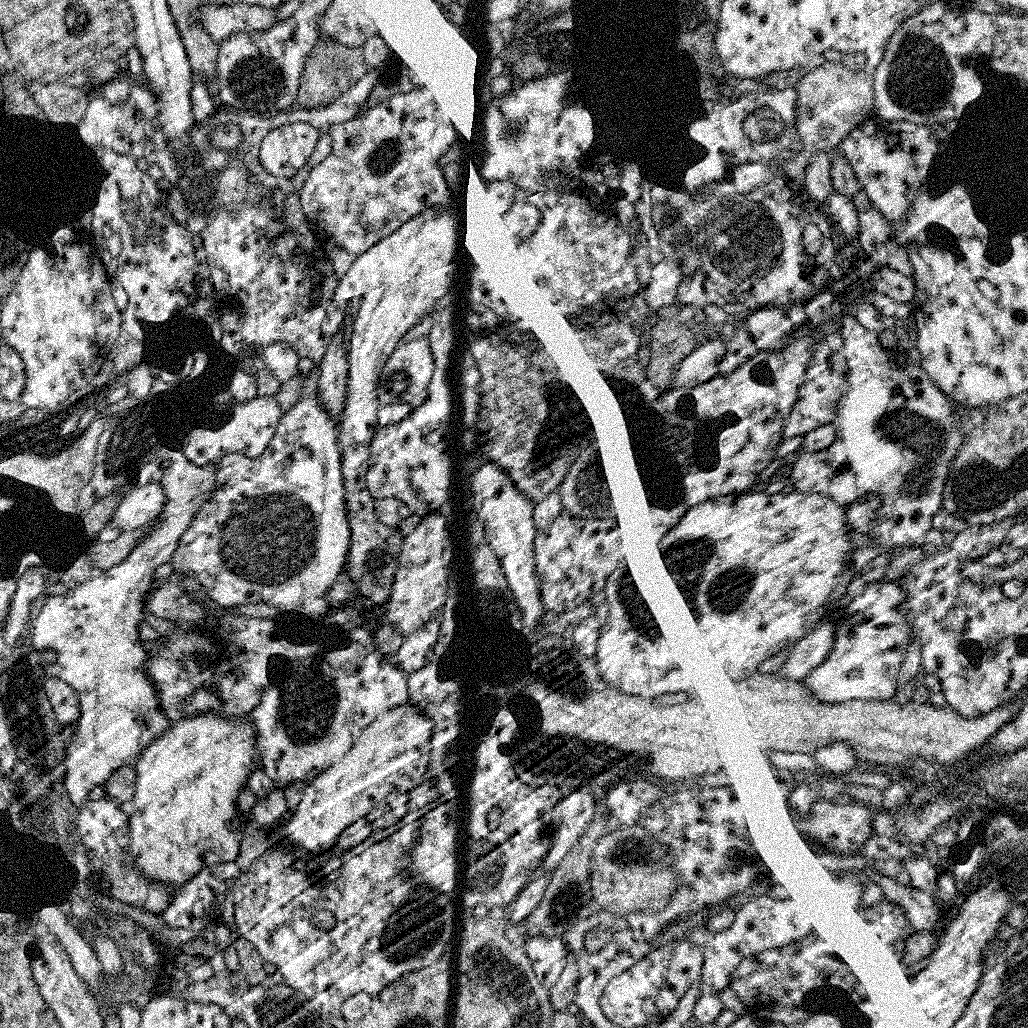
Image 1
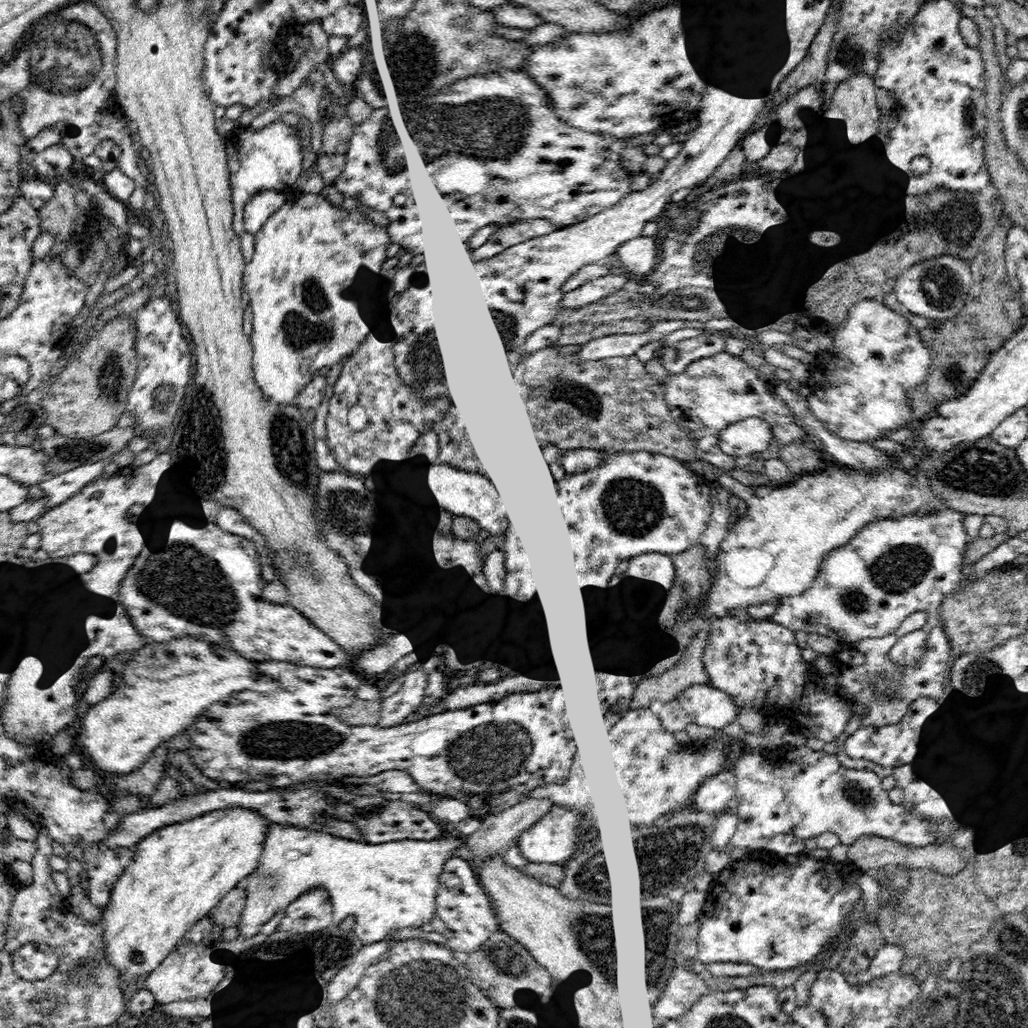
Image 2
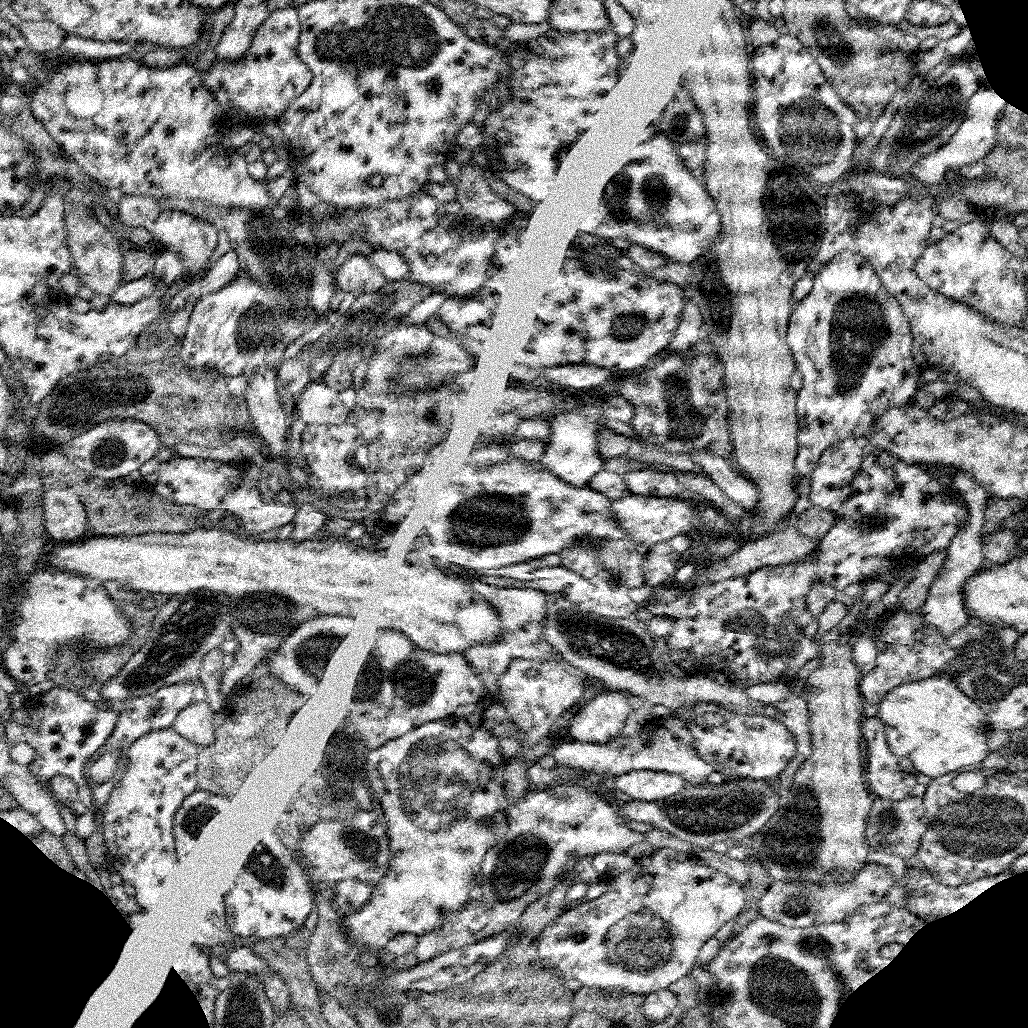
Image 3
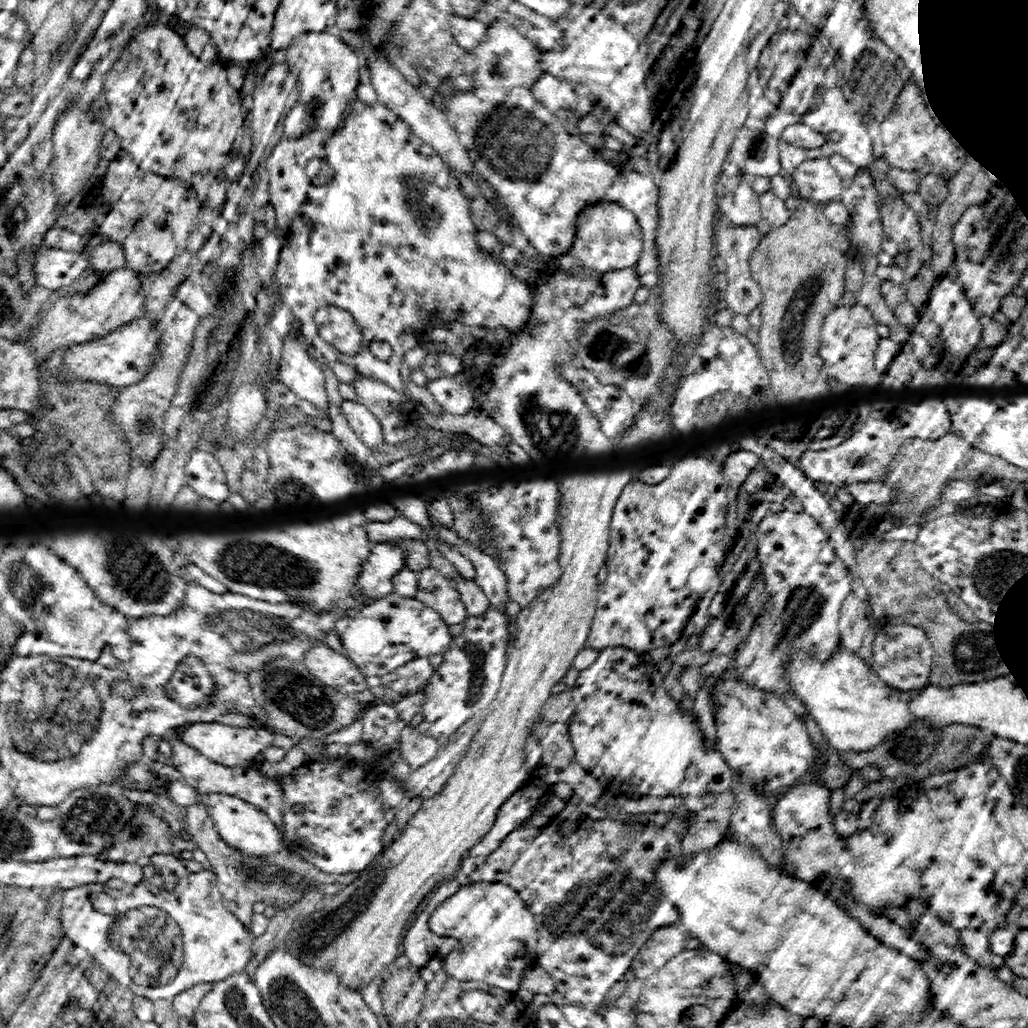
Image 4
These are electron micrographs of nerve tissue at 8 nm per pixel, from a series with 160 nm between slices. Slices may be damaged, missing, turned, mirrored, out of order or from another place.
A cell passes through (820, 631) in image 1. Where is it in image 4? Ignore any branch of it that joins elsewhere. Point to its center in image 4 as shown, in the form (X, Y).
(607, 238)

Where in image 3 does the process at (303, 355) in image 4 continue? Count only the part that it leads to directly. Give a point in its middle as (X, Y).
(358, 273)

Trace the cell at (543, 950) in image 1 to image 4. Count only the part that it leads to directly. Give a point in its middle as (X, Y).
(865, 458)

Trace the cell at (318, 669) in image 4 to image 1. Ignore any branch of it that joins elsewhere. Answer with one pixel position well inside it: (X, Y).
(404, 377)

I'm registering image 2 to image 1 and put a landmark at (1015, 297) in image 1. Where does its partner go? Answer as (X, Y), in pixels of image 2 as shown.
(667, 36)

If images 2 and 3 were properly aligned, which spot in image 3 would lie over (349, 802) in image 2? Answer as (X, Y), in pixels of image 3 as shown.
(869, 614)

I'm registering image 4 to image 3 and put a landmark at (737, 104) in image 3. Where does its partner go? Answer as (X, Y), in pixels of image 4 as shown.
(676, 369)

